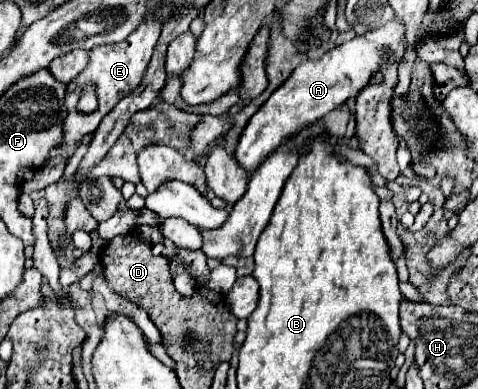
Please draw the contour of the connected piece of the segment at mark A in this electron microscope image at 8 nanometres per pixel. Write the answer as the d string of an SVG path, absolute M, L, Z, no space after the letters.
M394 18L380 28L366 32L364 36L356 36L350 42L332 48L318 60L304 60L248 122L236 148L236 160L240 166L252 172L264 158L268 158L268 154L276 150L276 146L280 146L280 142L324 118L328 112L342 106L348 98L354 98L364 86L374 82L384 62L400 64L408 46L410 44L404 36L404 24Z

